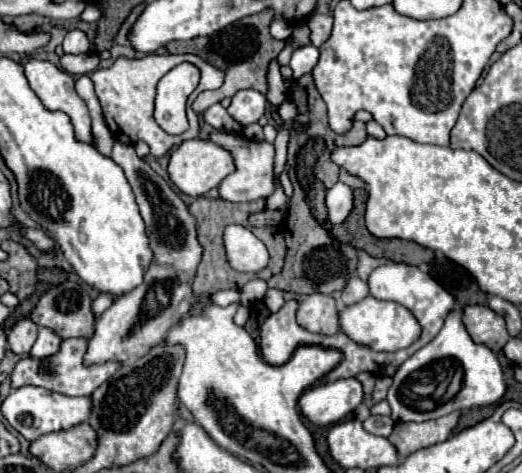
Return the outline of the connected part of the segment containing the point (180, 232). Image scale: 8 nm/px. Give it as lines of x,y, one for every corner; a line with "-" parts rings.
116,142
110,158
122,166
134,190
154,258
144,274
142,286
136,286
134,290
118,296
112,306
98,318
96,332
92,334
88,352
84,356
84,364
102,364
108,360
124,362
130,358
140,358
152,346
160,344
166,330
170,330
192,308
192,282
204,254
204,248
198,242
196,218
182,202
182,198
170,188
170,184
158,176
142,158
138,158
134,146

